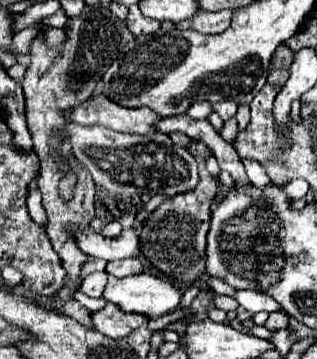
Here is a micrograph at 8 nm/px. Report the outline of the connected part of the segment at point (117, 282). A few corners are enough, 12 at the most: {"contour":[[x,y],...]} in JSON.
{"contour":[[140,273],[108,277],[104,299],[158,319],[180,309],[182,291]]}

